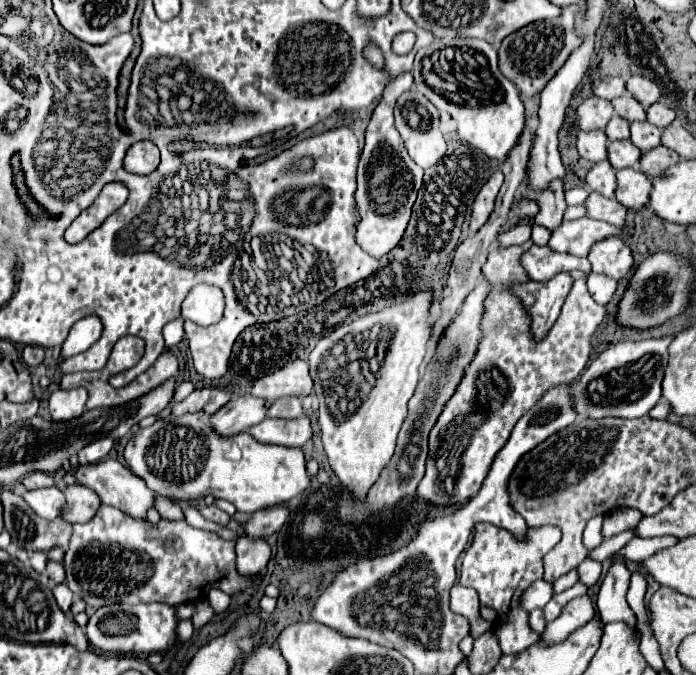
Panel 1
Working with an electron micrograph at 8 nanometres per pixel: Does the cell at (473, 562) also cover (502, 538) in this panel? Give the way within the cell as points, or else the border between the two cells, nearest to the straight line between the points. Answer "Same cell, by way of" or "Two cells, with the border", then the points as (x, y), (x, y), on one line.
Same cell, by way of (502, 550)

